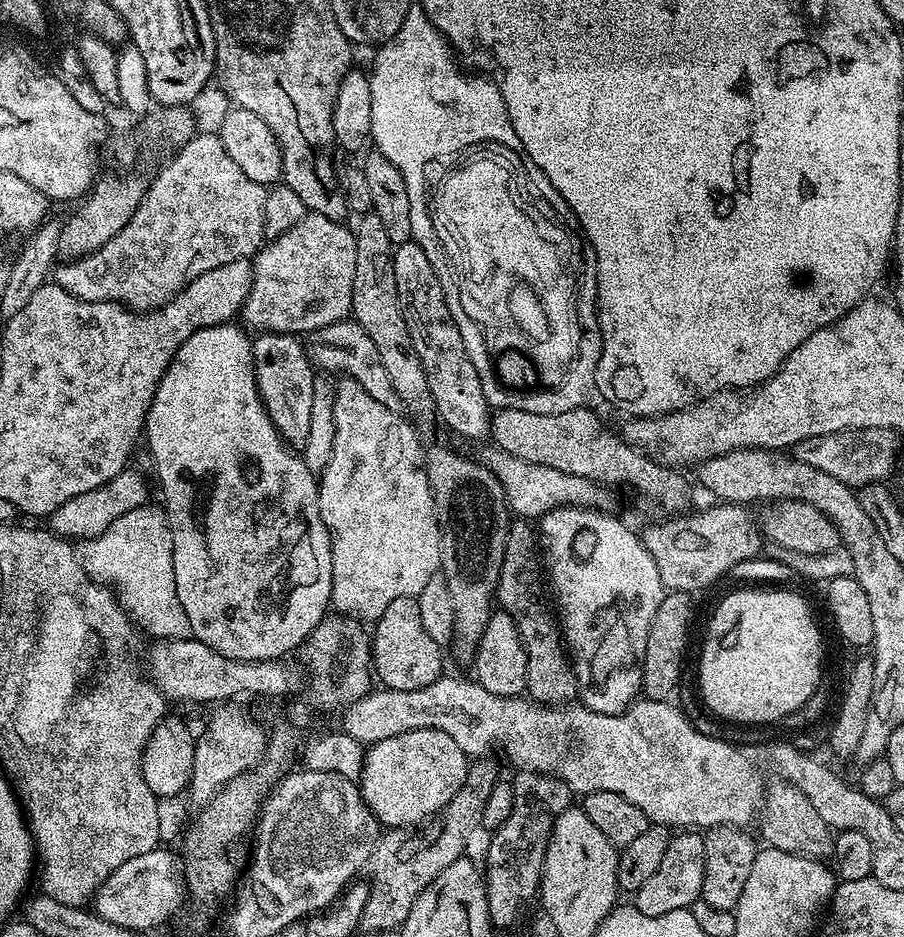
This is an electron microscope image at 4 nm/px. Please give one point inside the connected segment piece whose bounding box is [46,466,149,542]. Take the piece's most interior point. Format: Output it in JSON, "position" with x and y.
{"position":[83,518]}

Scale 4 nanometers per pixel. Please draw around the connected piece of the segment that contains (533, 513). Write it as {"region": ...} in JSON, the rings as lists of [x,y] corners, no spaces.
{"region":[[[495,446],[489,449],[489,452],[482,456],[482,463],[484,467],[490,469],[494,478],[498,478],[513,517],[536,522],[550,510],[567,504],[571,504],[574,508],[594,508],[597,512],[617,511],[617,493],[605,485],[596,484],[586,478],[578,478],[577,475],[562,474],[562,470],[554,470],[552,466],[538,466],[538,462],[526,462],[522,458],[514,458],[514,454],[506,454],[506,450]]]}

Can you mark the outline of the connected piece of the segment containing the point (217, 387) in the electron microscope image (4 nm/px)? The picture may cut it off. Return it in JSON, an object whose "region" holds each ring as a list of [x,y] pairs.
{"region":[[[235,323],[219,324],[218,326],[206,326],[202,330],[198,330],[194,334],[190,334],[190,338],[186,338],[186,342],[182,342],[182,346],[178,346],[178,350],[174,354],[174,358],[170,362],[170,366],[162,374],[162,378],[158,382],[158,386],[154,390],[154,398],[148,407],[148,413],[144,416],[143,439],[148,439],[148,452],[156,459],[156,476],[160,479],[160,488],[164,491],[164,501],[162,507],[164,515],[168,521],[168,528],[172,532],[172,561],[174,562],[174,586],[178,590],[178,602],[182,602],[182,610],[186,610],[186,618],[190,618],[190,630],[195,639],[201,640],[206,646],[210,646],[210,650],[218,650],[218,654],[222,654],[226,658],[234,658],[235,660],[279,660],[287,657],[287,652],[292,652],[301,647],[308,635],[318,627],[321,620],[324,619],[329,611],[332,602],[332,540],[328,536],[326,526],[322,522],[322,514],[320,513],[320,490],[318,487],[317,473],[311,472],[306,466],[303,455],[291,452],[293,449],[280,436],[280,431],[274,426],[274,422],[268,417],[268,412],[264,409],[264,403],[260,397],[260,391],[256,388],[256,371],[254,370],[254,358],[252,357],[252,340],[249,333],[243,327],[237,326]]]}

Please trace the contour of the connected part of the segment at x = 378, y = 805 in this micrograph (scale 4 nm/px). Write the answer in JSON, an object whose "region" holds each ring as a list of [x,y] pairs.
{"region":[[[410,730],[367,745],[358,787],[368,809],[385,829],[415,829],[435,817],[466,782],[469,757],[442,730]]]}

